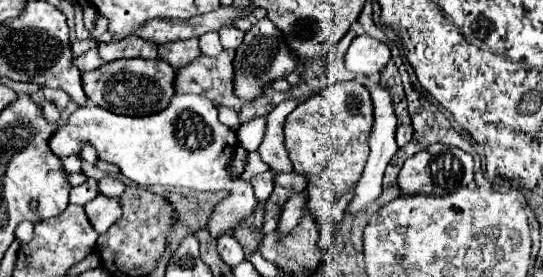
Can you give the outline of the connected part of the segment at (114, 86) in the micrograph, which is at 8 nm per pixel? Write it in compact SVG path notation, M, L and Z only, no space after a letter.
M120 59L112 63L104 63L102 67L94 71L82 73L82 87L88 95L88 101L94 105L108 109L118 115L154 115L156 111L162 111L168 107L172 95L174 95L174 83L176 69L170 67L164 59Z

